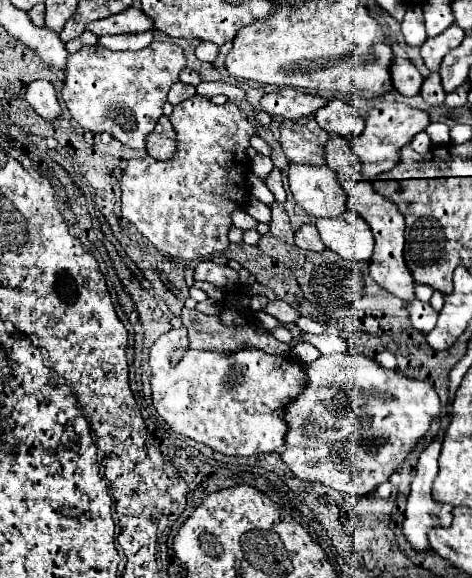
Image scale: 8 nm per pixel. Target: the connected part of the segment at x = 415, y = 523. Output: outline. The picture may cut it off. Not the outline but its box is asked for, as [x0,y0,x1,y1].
[403,417,453,553]

